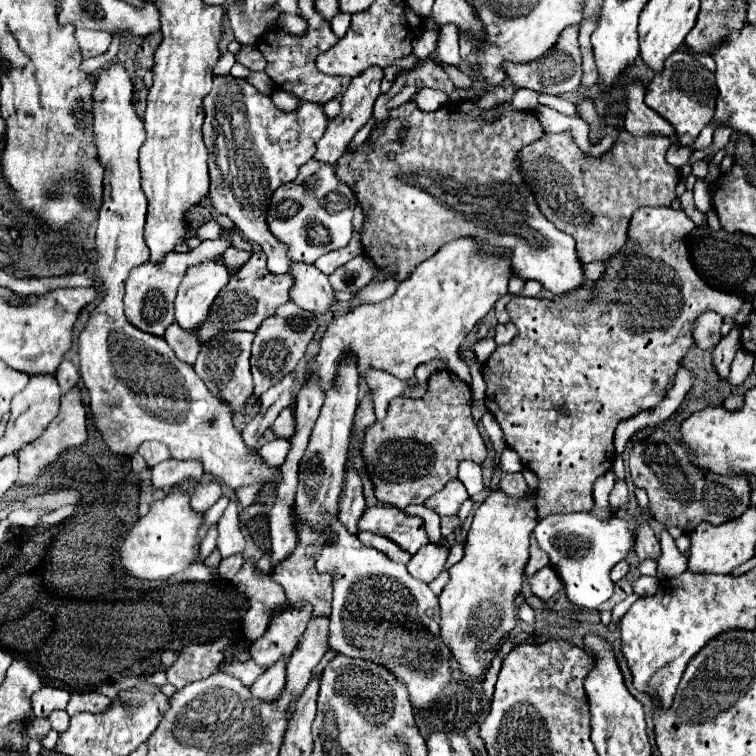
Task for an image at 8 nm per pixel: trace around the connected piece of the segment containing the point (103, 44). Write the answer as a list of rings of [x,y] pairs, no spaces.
[[[75,30],[79,48],[81,48],[81,56],[83,58],[91,58],[91,56],[99,56],[103,52],[107,52],[111,38],[109,32],[93,32],[93,30]]]

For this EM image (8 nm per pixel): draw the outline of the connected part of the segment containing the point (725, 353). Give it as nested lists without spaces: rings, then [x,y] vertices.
[[[723,340],[715,346],[713,350],[713,366],[715,366],[715,372],[721,380],[727,380],[729,376],[729,366],[735,358],[735,352],[741,348],[741,342],[735,340],[735,342],[729,342],[729,340]]]

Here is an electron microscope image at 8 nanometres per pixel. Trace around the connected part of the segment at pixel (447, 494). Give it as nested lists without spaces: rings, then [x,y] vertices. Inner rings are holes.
[[[455,478],[453,482],[449,482],[441,490],[430,497],[424,504],[427,508],[432,509],[440,517],[457,516],[459,508],[463,506],[463,502],[469,498],[467,488],[463,486],[463,482],[459,478]]]

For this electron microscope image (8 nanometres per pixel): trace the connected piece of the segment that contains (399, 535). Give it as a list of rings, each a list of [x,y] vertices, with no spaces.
[[[369,506],[363,512],[357,528],[359,532],[369,530],[375,534],[383,534],[397,542],[409,554],[415,554],[429,542],[425,522],[419,516],[405,516],[401,510],[389,506]]]

